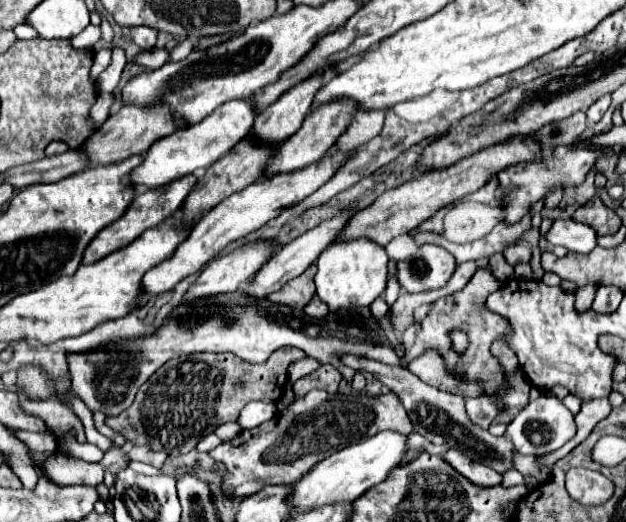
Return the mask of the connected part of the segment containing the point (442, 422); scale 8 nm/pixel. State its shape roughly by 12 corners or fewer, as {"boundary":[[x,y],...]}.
{"boundary":[[343,355],[341,363],[389,377],[415,431],[505,473],[507,437],[471,425],[465,399],[407,369]]}

